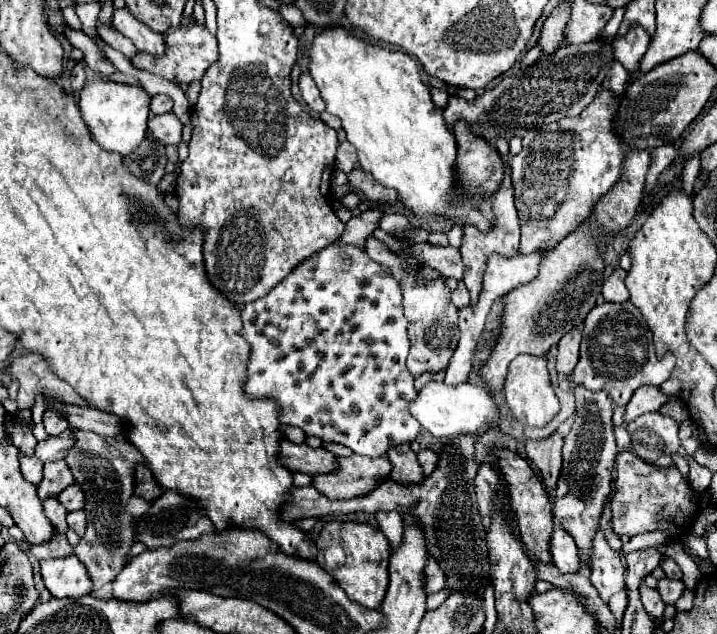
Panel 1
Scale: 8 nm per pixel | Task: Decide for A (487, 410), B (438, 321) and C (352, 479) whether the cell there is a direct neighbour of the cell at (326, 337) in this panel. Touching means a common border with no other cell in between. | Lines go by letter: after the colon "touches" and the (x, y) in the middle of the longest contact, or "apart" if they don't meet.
A: touches (411, 413)
B: touches (401, 304)
C: touches (368, 456)

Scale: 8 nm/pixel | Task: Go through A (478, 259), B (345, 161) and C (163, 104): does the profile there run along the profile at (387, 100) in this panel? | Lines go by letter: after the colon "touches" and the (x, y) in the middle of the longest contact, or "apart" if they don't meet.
A: touches (493, 219)
B: touches (353, 148)
C: apart

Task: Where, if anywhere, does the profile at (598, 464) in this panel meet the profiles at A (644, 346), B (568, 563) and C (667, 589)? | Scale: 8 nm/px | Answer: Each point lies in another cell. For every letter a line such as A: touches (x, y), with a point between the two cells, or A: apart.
A: touches (597, 391)
B: touches (573, 541)
C: apart

